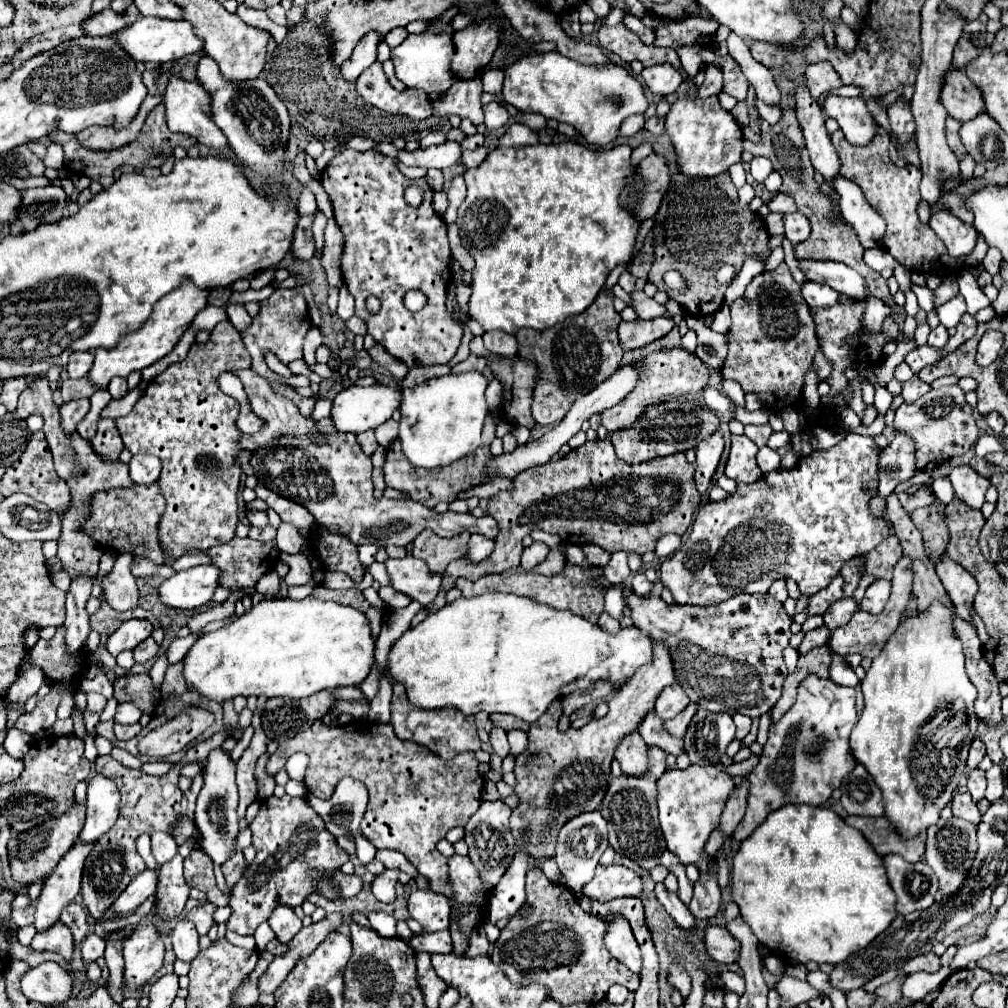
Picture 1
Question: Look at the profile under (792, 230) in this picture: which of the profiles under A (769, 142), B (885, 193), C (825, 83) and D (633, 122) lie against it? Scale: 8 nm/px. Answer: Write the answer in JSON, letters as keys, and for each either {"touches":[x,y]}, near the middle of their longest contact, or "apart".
{"A":{"touches":[809,225]},"B":"apart","C":"apart","D":"apart"}

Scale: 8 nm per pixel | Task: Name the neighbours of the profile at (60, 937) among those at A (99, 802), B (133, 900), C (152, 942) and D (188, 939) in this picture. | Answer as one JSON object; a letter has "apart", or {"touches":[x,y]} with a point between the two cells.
{"A":"apart","B":"apart","C":"apart","D":"apart"}

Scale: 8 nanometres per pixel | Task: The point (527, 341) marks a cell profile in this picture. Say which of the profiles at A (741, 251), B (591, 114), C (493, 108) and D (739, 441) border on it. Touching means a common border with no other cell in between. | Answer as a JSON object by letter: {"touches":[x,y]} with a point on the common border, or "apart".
{"A":"apart","B":"apart","C":"apart","D":"apart"}

